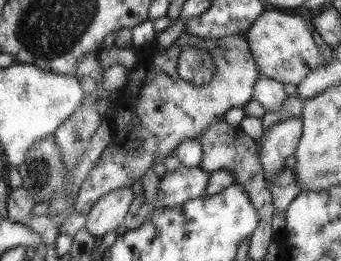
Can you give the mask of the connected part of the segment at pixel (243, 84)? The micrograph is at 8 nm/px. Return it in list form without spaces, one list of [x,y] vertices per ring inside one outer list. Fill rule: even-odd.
[[[185,32],[164,50],[158,50],[155,43],[147,45],[144,50],[135,48],[135,45],[131,49],[136,53],[136,64],[127,72],[125,85],[116,91],[123,97],[117,104],[113,102],[118,114],[108,118],[111,139],[100,161],[77,191],[75,213],[88,214],[103,196],[131,185],[133,179],[141,179],[155,161],[159,161],[157,157],[174,155],[179,145],[187,140],[197,140],[199,134],[223,118],[229,109],[243,108],[254,99],[254,85],[261,76],[245,32],[221,39],[202,38]],[[184,47],[203,48],[212,54],[216,73],[209,83],[195,85],[178,76],[178,55]]]

